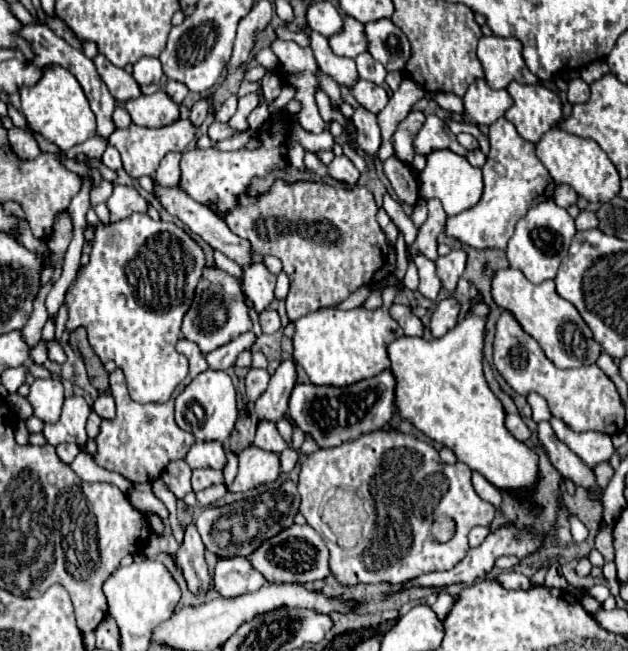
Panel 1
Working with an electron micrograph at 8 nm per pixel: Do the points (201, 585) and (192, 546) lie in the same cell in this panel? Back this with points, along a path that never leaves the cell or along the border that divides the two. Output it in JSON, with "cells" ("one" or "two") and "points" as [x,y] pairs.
{"cells":"one","points":[[204,582]]}

